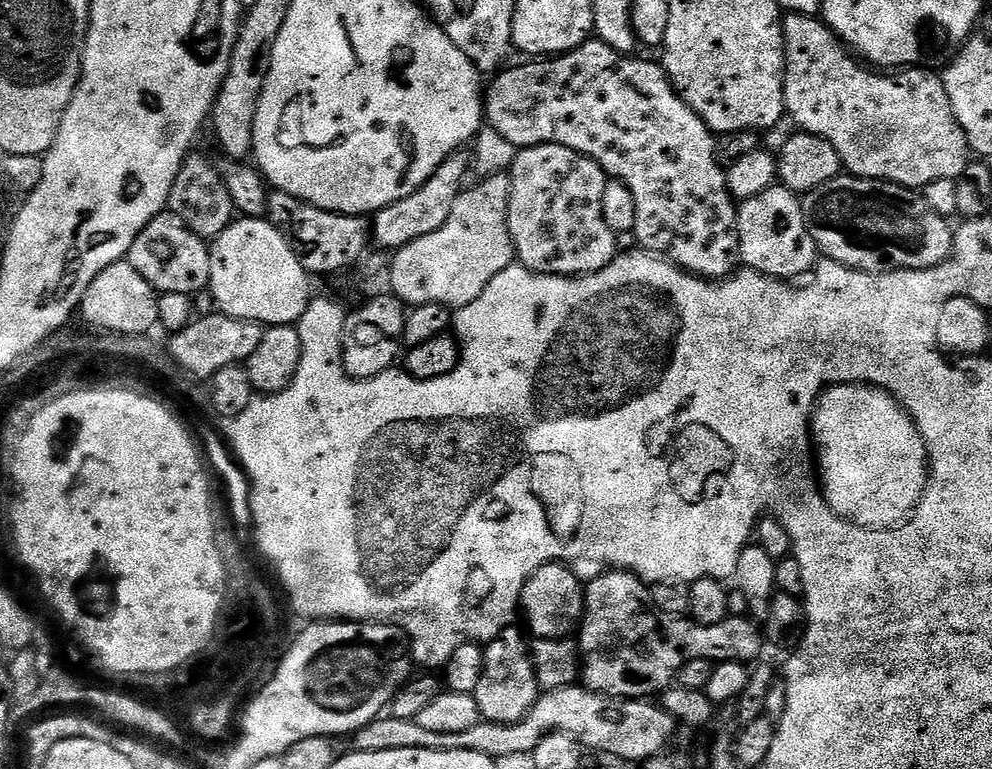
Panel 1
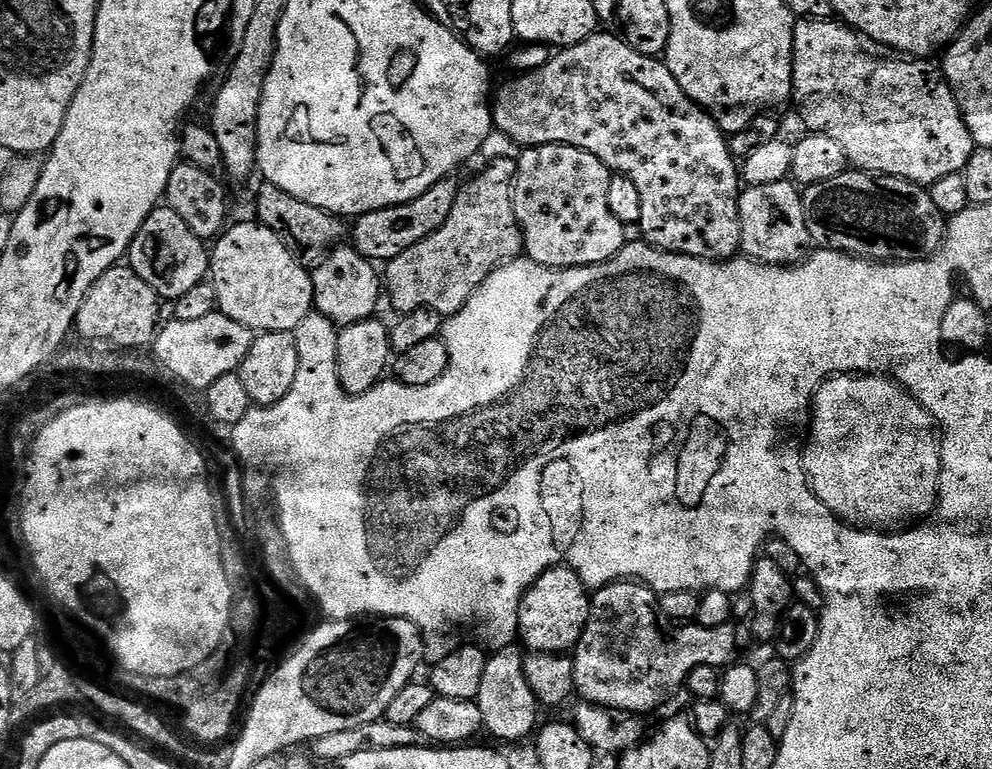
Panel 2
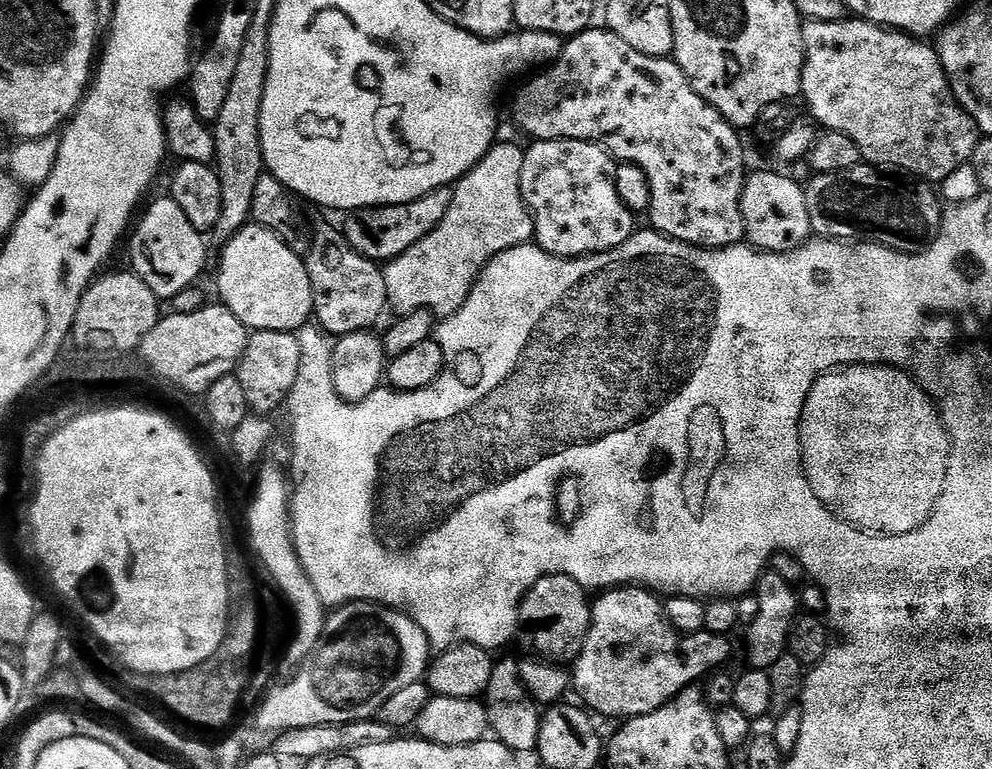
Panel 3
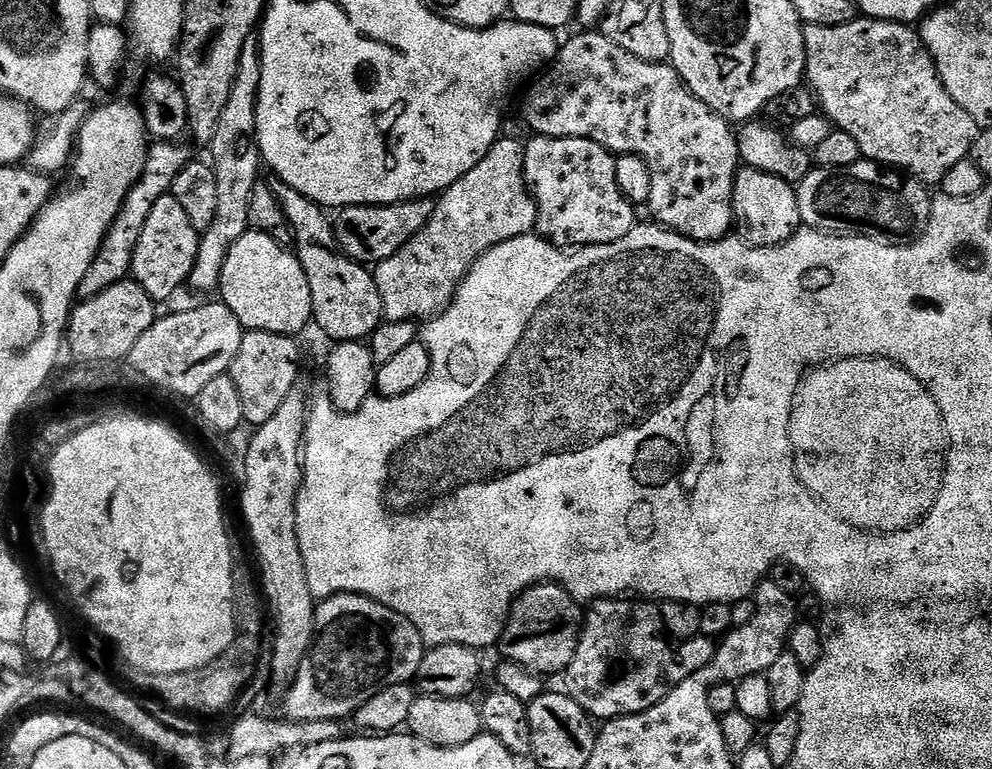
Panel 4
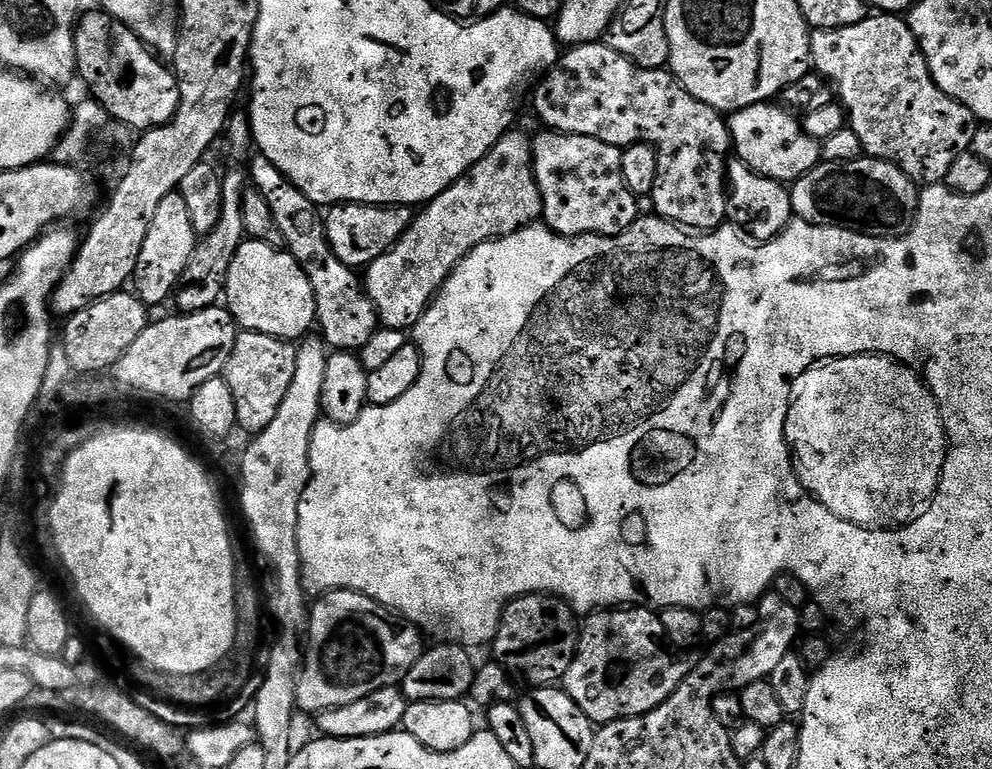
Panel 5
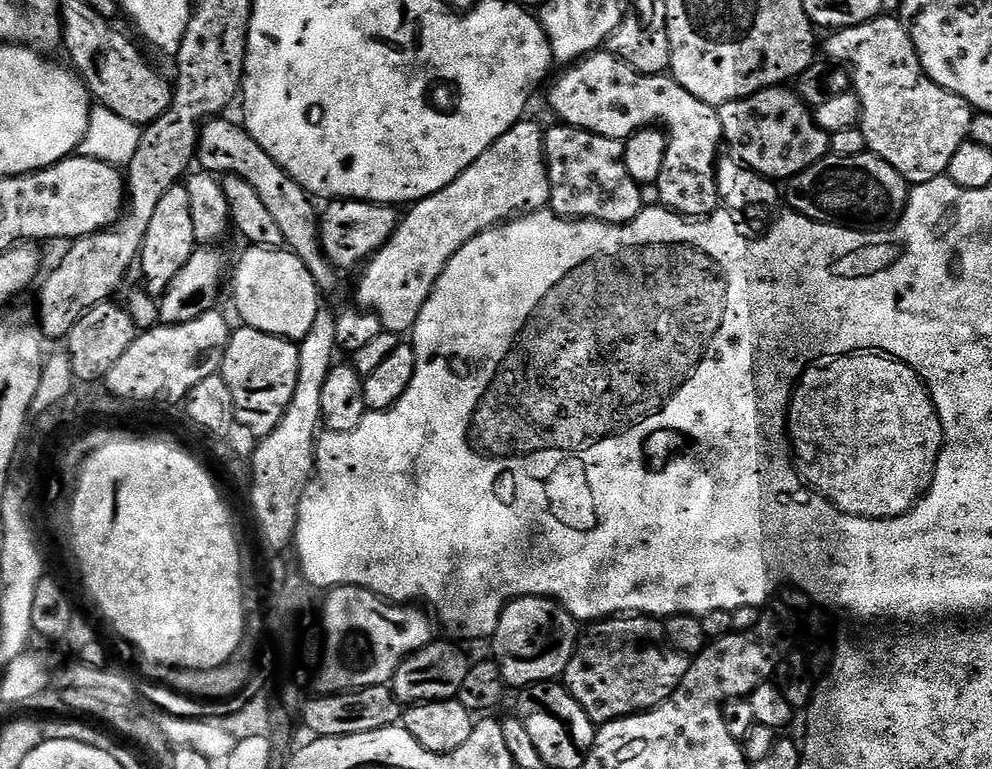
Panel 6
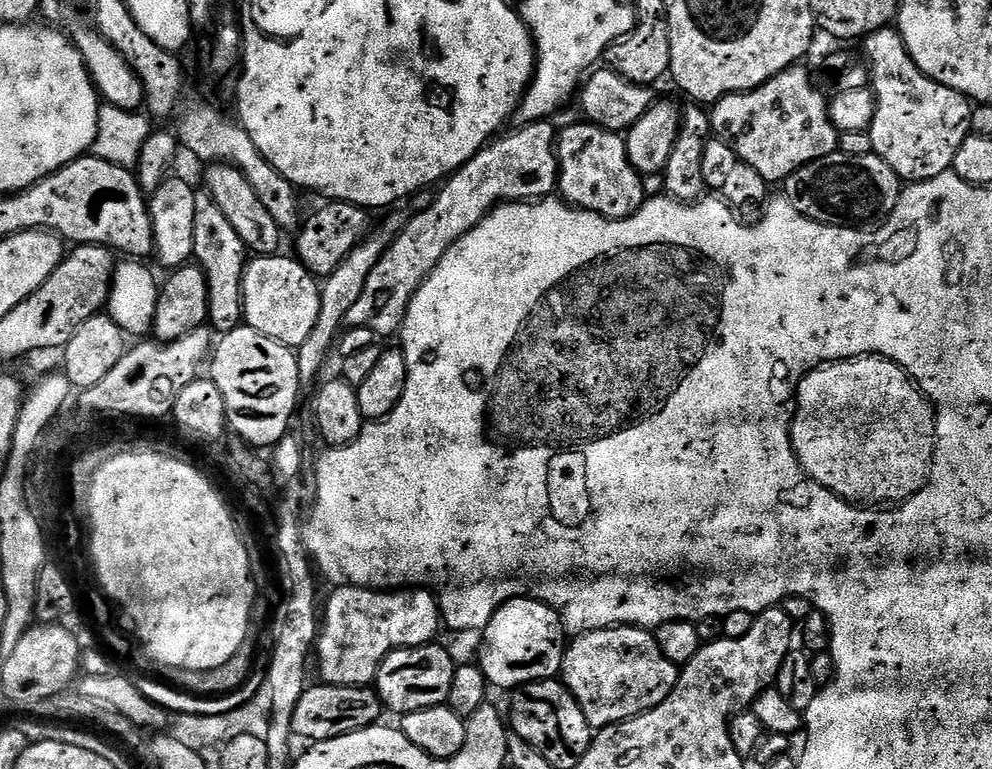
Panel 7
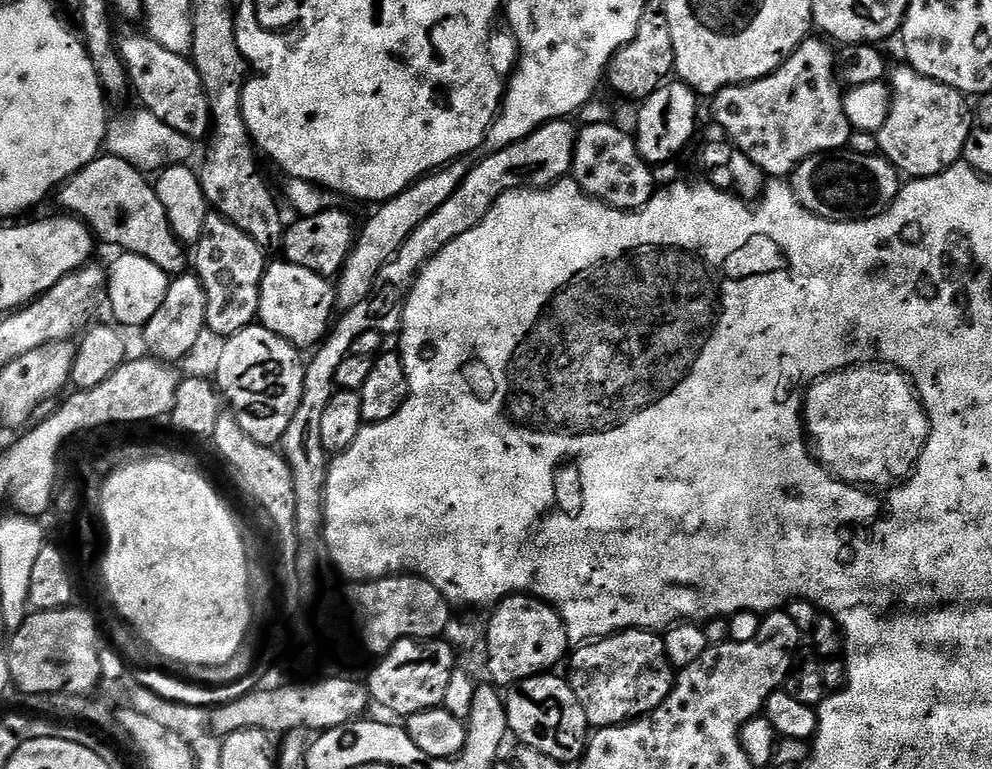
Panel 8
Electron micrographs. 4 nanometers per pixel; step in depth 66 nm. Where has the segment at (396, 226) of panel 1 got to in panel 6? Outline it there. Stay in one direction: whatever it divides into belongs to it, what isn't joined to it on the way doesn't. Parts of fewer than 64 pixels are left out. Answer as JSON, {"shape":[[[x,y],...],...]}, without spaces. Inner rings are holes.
{"shape":[[[333,200],[323,205],[319,213],[320,249],[333,268],[359,269],[371,260],[386,241],[394,234],[398,223],[398,212],[387,204],[371,204],[369,200]]]}

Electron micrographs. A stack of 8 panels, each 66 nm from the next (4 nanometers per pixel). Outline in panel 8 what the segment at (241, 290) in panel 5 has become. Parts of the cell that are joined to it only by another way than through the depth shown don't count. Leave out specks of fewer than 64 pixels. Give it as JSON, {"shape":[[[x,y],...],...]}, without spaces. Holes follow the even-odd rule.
{"shape":[[[287,262],[269,263],[260,282],[258,320],[265,328],[291,342],[297,350],[311,349],[328,335],[336,308],[336,293],[325,277]]]}

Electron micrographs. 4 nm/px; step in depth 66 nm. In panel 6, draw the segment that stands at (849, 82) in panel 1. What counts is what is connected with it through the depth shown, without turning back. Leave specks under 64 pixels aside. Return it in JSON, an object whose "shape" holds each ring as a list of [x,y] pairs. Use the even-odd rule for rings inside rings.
{"shape":[[[881,14],[875,20],[866,22],[862,26],[854,26],[853,28],[842,28],[831,33],[832,36],[828,41],[823,41],[822,52],[824,52],[829,61],[847,66],[852,73],[852,86],[854,95],[860,99],[860,123],[858,125],[860,133],[866,138],[868,143],[868,151],[872,155],[882,158],[890,166],[894,166],[894,170],[898,170],[898,174],[902,174],[902,178],[907,180],[909,185],[915,186],[925,184],[934,178],[945,175],[950,166],[950,158],[954,158],[955,152],[958,151],[958,146],[962,146],[965,140],[969,139],[968,131],[970,130],[970,122],[974,115],[974,109],[971,104],[966,103],[962,98],[958,98],[958,94],[954,94],[950,90],[946,90],[942,86],[938,86],[928,77],[926,70],[922,66],[922,62],[916,53],[914,42],[910,38],[910,34],[906,30],[904,21],[897,18],[895,15]]]}

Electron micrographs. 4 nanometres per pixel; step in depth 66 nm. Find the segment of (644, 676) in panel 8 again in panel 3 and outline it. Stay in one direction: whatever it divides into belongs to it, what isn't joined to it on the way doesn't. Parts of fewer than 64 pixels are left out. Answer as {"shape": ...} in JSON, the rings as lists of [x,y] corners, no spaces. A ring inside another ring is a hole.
{"shape":[[[621,586],[604,590],[591,601],[592,617],[588,630],[578,645],[576,661],[570,667],[570,688],[589,713],[600,716],[631,718],[650,714],[685,691],[699,676],[707,677],[732,650],[731,639],[713,632],[677,632],[664,617],[664,606],[657,593],[643,586]]]}

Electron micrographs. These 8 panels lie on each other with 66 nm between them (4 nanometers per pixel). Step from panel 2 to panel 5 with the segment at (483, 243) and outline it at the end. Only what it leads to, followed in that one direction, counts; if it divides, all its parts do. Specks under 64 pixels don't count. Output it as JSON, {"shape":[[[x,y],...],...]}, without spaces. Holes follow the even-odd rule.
{"shape":[[[508,131],[492,149],[482,157],[462,178],[458,178],[438,198],[428,201],[413,215],[412,224],[398,238],[398,242],[382,258],[369,264],[362,276],[364,291],[374,302],[383,327],[399,332],[415,329],[420,315],[431,304],[437,292],[455,270],[482,242],[509,236],[518,230],[535,224],[543,217],[544,203],[538,190],[536,175],[532,169],[532,140],[524,132]]]}

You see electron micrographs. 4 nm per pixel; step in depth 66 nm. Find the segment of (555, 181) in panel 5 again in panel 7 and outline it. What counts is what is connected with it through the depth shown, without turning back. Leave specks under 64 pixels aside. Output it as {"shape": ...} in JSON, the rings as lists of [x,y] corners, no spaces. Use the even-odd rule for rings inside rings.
{"shape":[[[579,122],[560,128],[556,159],[560,162],[558,192],[569,205],[584,208],[611,220],[624,220],[644,205],[645,177],[628,157],[628,141],[619,131],[611,132],[596,124]]]}

